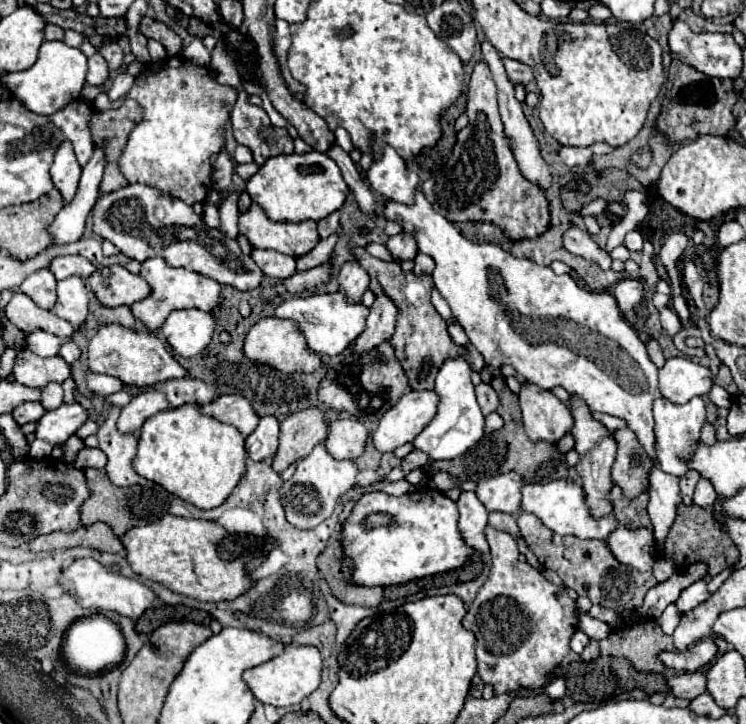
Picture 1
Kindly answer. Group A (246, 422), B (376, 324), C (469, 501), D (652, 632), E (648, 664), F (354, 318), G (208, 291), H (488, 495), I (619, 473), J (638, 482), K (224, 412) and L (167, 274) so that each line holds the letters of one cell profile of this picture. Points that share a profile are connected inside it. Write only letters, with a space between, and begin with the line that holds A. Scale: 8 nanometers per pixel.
A K
B
C
D E
F
G L
H
I J

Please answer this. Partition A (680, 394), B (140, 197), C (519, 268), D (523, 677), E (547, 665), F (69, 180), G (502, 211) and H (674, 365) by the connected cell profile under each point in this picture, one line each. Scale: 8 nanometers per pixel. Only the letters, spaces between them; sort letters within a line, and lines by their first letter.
A H
B
C
D E
F
G

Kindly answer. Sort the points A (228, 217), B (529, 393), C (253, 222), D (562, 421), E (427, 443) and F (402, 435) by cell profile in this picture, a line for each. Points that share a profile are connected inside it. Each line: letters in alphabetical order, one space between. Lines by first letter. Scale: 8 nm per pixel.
A
B D
C
E
F

